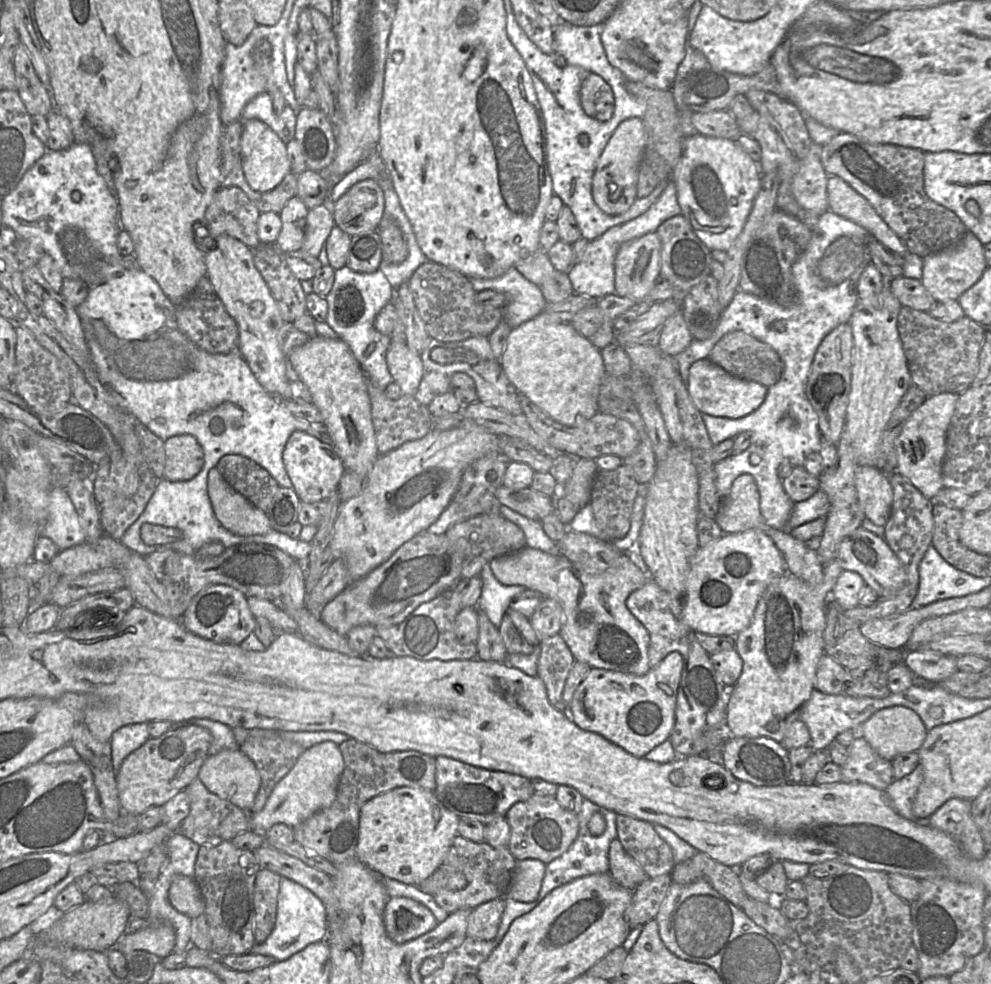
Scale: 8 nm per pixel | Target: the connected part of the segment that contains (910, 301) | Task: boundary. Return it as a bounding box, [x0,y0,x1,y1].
[887,276,937,311]

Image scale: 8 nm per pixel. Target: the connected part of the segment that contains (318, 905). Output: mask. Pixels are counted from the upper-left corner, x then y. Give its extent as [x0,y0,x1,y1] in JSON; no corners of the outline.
[250,877,326,961]

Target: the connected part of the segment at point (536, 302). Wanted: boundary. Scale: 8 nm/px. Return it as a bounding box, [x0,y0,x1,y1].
[469,267,547,329]

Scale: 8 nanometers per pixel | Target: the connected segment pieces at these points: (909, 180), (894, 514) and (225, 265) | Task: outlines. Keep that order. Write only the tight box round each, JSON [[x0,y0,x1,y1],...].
[[822,132,968,258],[843,472,934,626],[204,234,293,400]]

